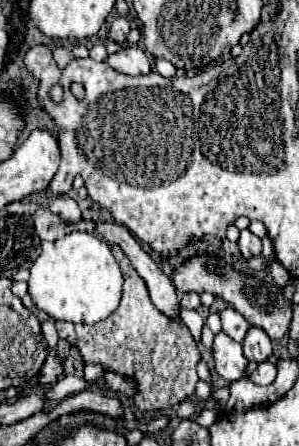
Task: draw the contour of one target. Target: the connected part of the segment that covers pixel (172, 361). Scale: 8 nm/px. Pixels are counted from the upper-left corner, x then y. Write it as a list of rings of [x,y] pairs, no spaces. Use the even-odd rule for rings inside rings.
[[[111,246],[111,250],[125,280],[121,304],[109,318],[93,326],[77,324],[67,340],[77,344],[85,364],[103,364],[105,370],[133,380],[139,388],[135,404],[141,410],[165,410],[193,396],[195,384],[199,380],[195,366],[201,360],[201,352],[183,322],[171,322],[171,318],[163,318],[163,314],[155,310],[145,282],[139,278],[123,250],[119,246]]]

